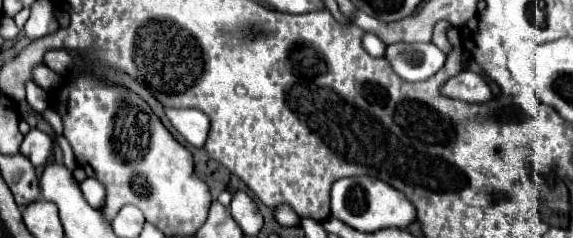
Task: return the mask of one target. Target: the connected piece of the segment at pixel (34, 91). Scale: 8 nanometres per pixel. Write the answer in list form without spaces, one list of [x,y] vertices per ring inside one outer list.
[[[26,81],[26,101],[36,109],[36,111],[44,111],[48,107],[46,101],[46,91],[42,87],[38,87],[34,81]]]

